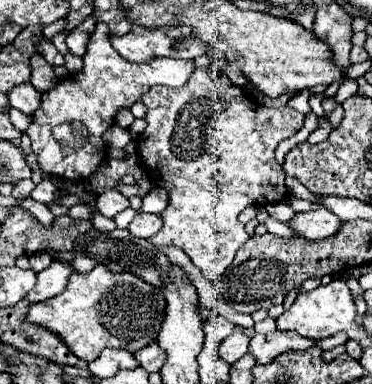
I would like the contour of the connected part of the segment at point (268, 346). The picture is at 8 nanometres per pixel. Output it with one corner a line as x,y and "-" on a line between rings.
275,331
269,335
255,333
255,337
249,343
251,355
255,355
257,363
271,363
277,355
289,349
309,349
317,341
301,335
295,335
295,331

